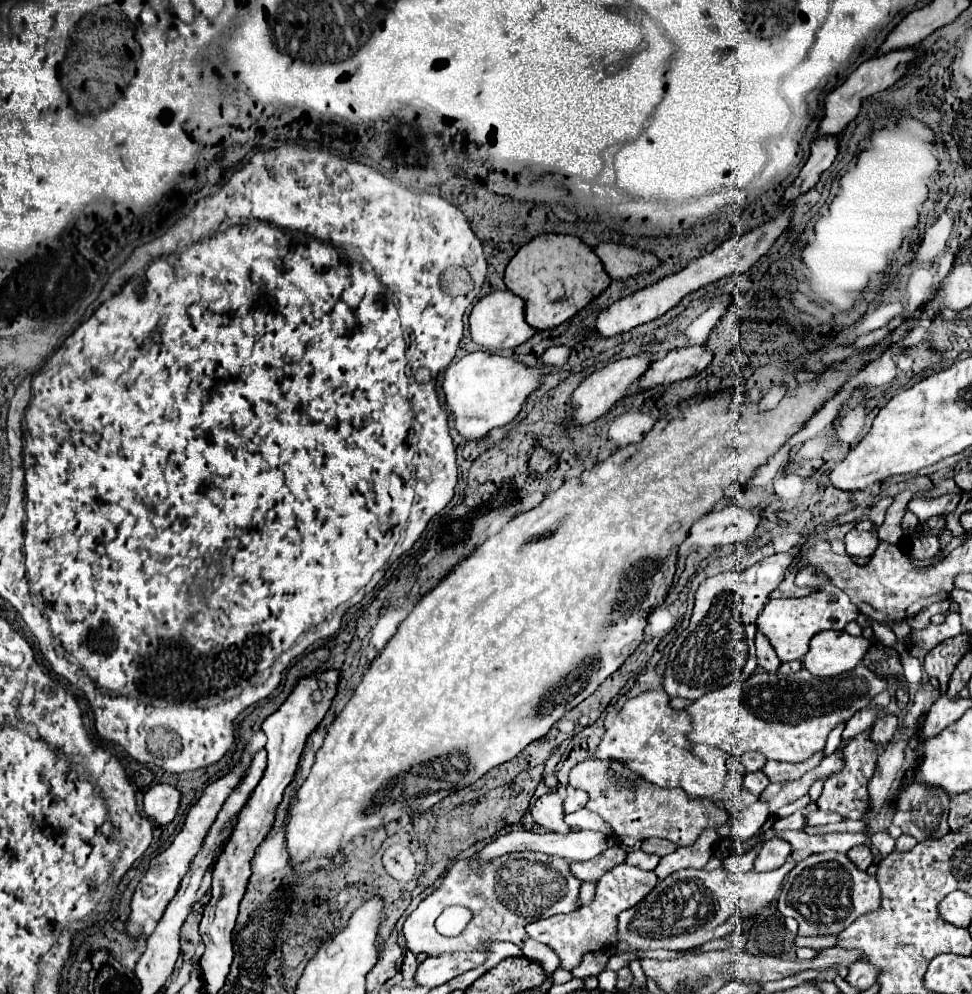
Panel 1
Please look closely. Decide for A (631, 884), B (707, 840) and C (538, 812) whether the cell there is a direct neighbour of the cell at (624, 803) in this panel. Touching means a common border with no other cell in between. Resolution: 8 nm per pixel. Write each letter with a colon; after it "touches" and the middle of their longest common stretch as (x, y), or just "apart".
A: apart
B: touches (697, 839)
C: touches (563, 806)

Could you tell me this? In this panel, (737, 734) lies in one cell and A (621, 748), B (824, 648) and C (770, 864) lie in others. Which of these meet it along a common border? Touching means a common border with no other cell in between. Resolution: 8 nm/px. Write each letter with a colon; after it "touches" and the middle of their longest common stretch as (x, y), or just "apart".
A: touches (691, 721)
B: touches (829, 676)
C: apart

